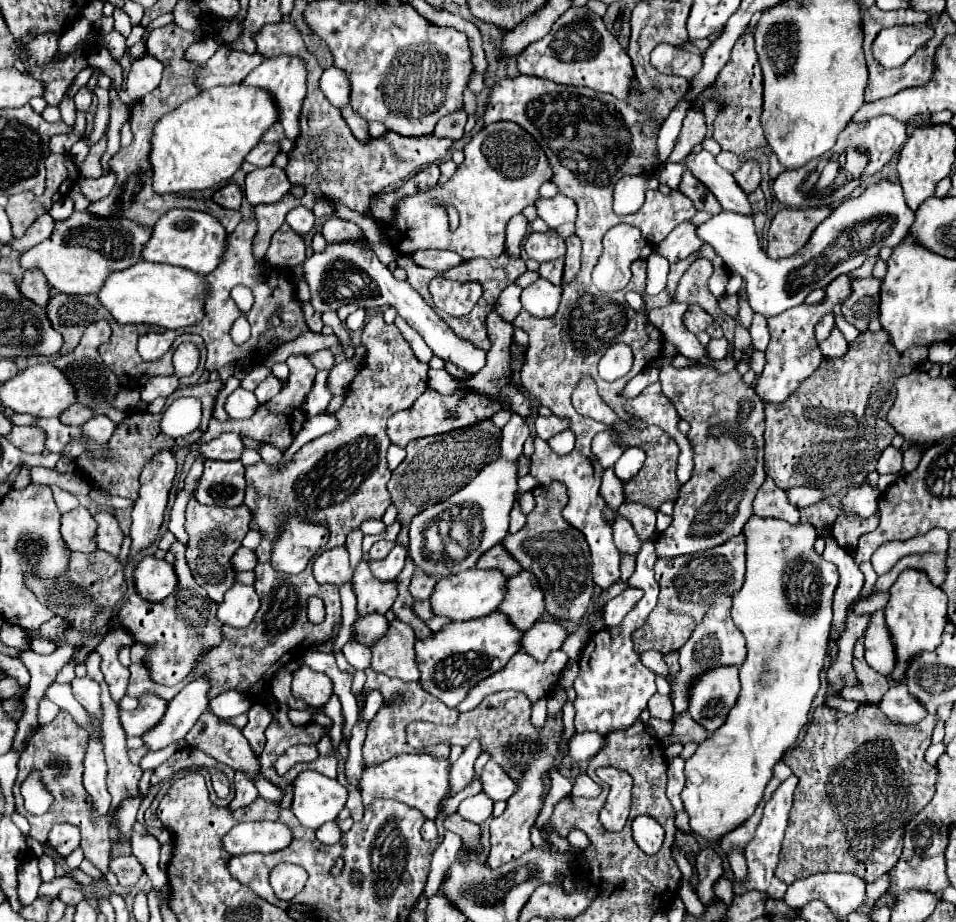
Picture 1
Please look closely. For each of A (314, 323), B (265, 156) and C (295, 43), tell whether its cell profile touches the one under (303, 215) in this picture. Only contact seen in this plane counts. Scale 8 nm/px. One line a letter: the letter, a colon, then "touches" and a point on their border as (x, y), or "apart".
A: apart
B: apart
C: touches (295, 207)

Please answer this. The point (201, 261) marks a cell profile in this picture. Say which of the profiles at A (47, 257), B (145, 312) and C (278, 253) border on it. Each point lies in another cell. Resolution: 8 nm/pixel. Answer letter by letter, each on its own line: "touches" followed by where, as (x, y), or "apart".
A: touches (145, 243)
B: touches (173, 265)
C: apart

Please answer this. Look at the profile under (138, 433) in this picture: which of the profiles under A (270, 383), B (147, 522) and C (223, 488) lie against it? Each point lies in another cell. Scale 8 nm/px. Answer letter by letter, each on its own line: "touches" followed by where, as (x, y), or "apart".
A: apart
B: touches (143, 467)
C: apart

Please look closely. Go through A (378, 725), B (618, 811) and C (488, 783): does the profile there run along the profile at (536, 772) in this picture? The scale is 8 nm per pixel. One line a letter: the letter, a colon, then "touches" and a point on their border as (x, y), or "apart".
A: touches (424, 746)
B: apart
C: touches (507, 774)

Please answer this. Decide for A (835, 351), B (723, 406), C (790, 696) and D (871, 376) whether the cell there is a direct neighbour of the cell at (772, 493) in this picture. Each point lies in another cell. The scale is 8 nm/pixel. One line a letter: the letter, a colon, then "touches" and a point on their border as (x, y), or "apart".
A: apart
B: touches (755, 494)
C: touches (776, 518)
D: touches (775, 483)

